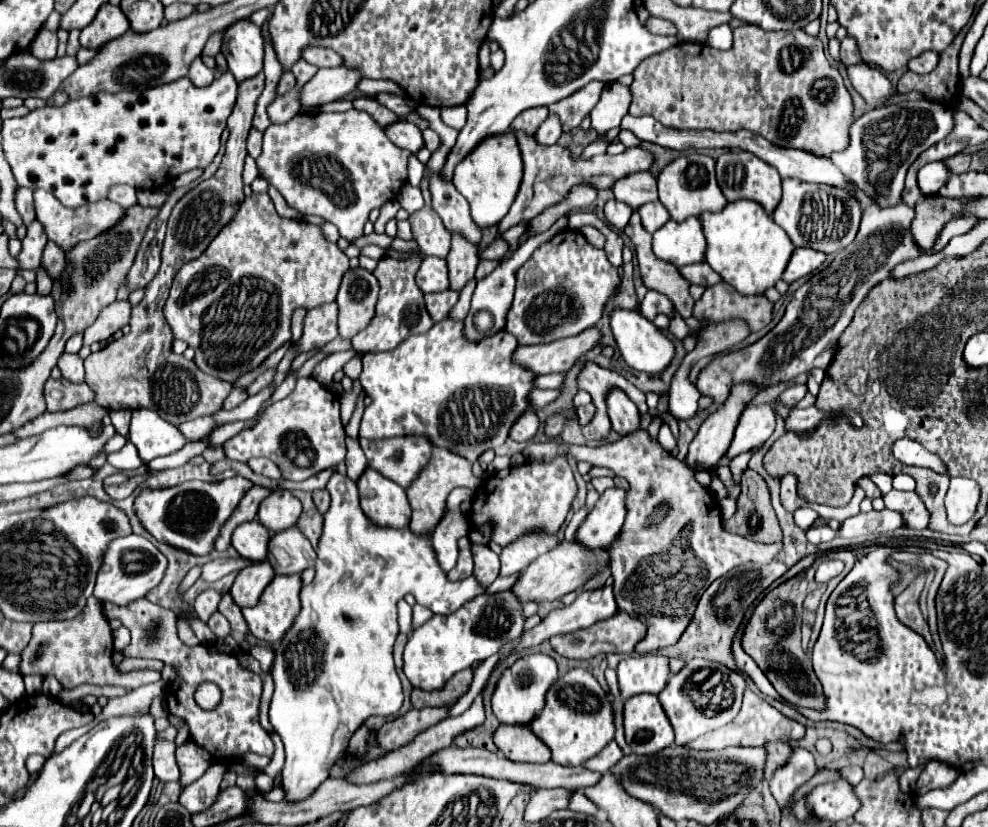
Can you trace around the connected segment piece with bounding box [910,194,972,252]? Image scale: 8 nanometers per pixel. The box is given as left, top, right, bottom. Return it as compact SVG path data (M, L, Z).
M940 194L922 196L914 204L914 220L910 224L910 234L920 250L932 250L942 230L954 218L968 214L970 198L946 198Z

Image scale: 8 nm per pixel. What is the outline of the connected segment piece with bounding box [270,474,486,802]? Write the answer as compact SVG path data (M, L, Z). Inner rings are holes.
M334 474L326 488L332 502L330 510L324 514L324 532L316 548L316 578L300 592L302 612L296 618L296 626L288 630L284 642L274 646L276 666L272 666L272 678L276 690L270 702L270 724L280 734L286 748L282 788L290 802L304 800L320 782L324 782L324 778L328 778L332 764L342 758L350 736L368 716L392 716L400 710L404 696L392 658L392 646L398 636L396 602L406 594L412 594L418 604L430 608L434 614L448 616L474 596L486 592L486 586L476 578L450 582L436 562L430 540L414 536L410 528L396 530L372 524L362 512L358 488L349 478Z

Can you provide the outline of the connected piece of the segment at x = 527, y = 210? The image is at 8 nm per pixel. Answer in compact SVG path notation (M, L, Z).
M516 130L516 138L518 138L518 144L520 144L520 150L522 150L524 178L522 178L518 196L516 196L510 212L498 224L500 234L504 230L508 230L510 226L518 224L518 222L532 220L534 216L538 216L550 204L560 202L570 192L570 188L578 182L590 182L598 190L604 190L604 188L612 188L618 180L628 178L636 172L648 172L654 164L654 156L640 146L638 148L626 148L618 156L602 154L602 156L592 156L590 160L582 160L582 158L574 160L566 148L562 148L558 144L552 144L552 146L540 144L534 134L524 134L524 130Z

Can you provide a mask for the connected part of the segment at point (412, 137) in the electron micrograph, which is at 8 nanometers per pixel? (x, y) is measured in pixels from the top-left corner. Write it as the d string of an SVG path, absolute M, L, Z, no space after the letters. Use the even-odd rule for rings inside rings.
M398 120L394 124L388 124L382 128L384 134L388 136L390 142L394 142L396 146L400 148L406 148L410 152L418 152L422 146L424 146L424 140L422 140L422 132L410 124L410 122L404 122L404 120Z

